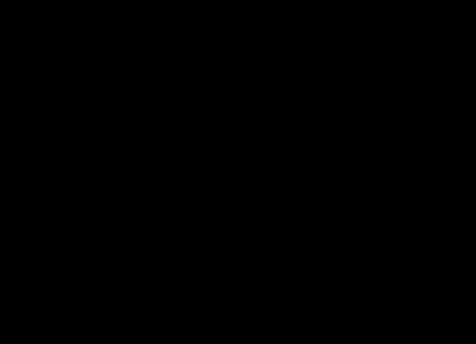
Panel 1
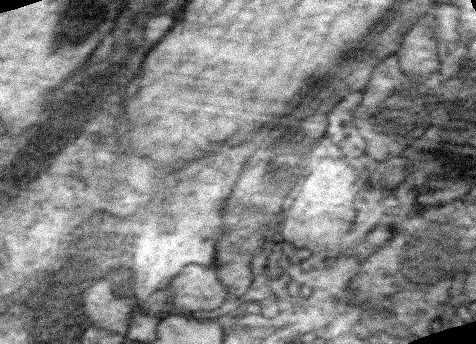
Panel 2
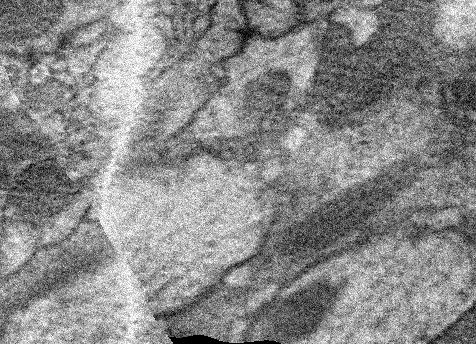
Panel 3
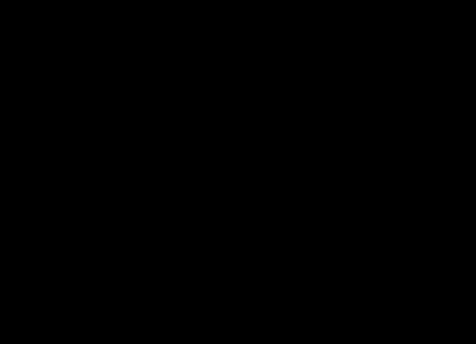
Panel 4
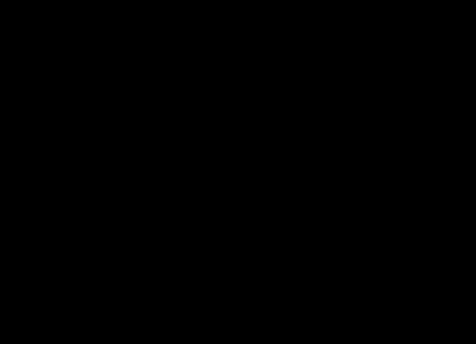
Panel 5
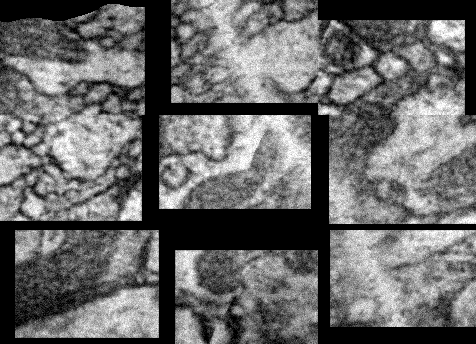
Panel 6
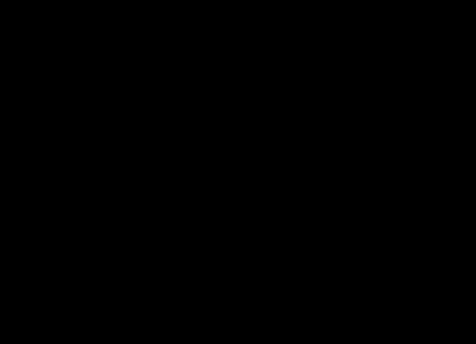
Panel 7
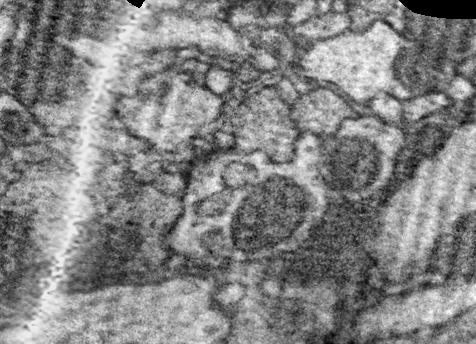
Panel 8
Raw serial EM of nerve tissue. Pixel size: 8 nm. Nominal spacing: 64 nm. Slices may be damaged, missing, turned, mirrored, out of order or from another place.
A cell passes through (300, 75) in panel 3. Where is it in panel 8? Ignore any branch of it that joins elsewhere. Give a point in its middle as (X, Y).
(276, 214)

